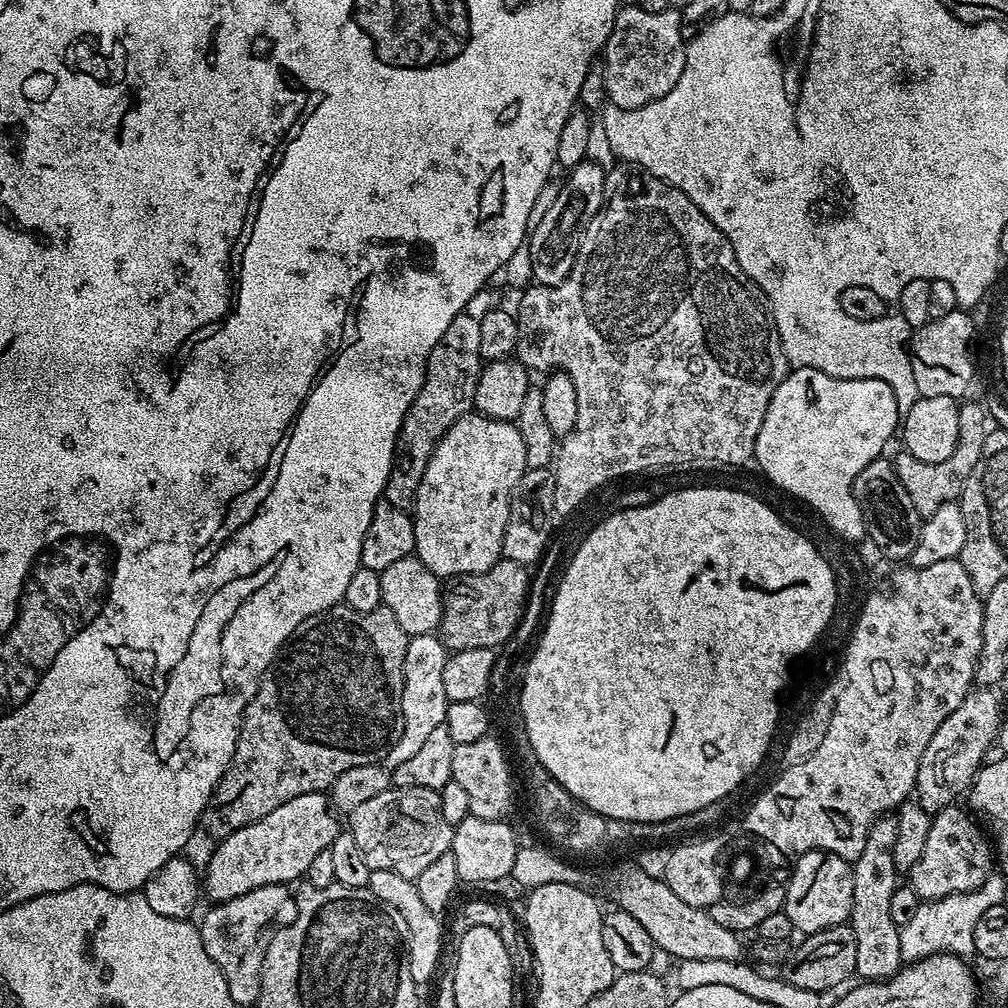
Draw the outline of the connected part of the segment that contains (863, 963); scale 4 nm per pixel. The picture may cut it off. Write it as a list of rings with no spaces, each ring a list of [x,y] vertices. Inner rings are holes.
[[[895,815],[879,816],[866,834],[866,846],[852,864],[854,898],[850,927],[854,934],[855,975],[864,982],[883,982],[902,967],[900,959],[900,925],[890,918],[890,897],[898,886],[898,873],[894,866],[894,842],[898,838]]]

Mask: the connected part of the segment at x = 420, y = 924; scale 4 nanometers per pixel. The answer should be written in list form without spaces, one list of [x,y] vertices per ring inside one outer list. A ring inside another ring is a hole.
[[[372,870],[368,879],[368,889],[378,898],[382,898],[382,902],[386,902],[386,906],[394,906],[394,910],[398,910],[398,914],[402,914],[402,918],[406,922],[410,978],[414,978],[414,982],[418,986],[424,986],[431,980],[433,983],[438,972],[436,967],[440,964],[440,951],[444,948],[444,928],[440,925],[441,917],[422,903],[416,881],[402,878],[402,874],[394,874],[394,870]]]

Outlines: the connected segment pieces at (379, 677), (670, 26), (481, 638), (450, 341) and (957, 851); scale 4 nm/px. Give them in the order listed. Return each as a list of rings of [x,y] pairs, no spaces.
[[[346,606],[328,608],[322,614],[314,614],[306,618],[294,630],[294,634],[284,643],[280,650],[280,655],[272,662],[271,668],[260,680],[258,690],[254,698],[246,706],[244,720],[240,723],[240,733],[238,742],[234,746],[234,758],[230,758],[230,766],[222,774],[218,786],[210,794],[208,805],[204,807],[204,812],[200,816],[199,827],[204,828],[208,836],[213,836],[213,841],[225,840],[230,834],[242,830],[242,826],[250,826],[270,810],[278,810],[282,802],[290,802],[290,798],[298,798],[298,794],[310,794],[311,792],[324,792],[331,789],[334,781],[346,774],[346,770],[354,770],[354,766],[366,766],[367,764],[378,764],[384,761],[390,746],[398,742],[398,734],[402,734],[402,686],[404,685],[404,663],[406,662],[406,646],[410,637],[404,633],[402,626],[398,626],[398,618],[390,614],[390,610],[381,607],[378,610],[370,610],[366,614],[358,614],[358,610],[350,610]]]
[[[625,3],[614,18],[614,30],[610,30],[610,38],[604,44],[602,63],[604,65],[604,81],[606,82],[607,103],[614,108],[634,110],[638,106],[646,106],[674,90],[678,78],[682,78],[682,70],[686,66],[686,31],[682,16],[675,8],[668,7],[662,14],[650,14],[642,10],[639,3]]]
[[[501,558],[494,566],[490,566],[490,570],[467,577],[463,582],[457,583],[460,585],[452,593],[449,591],[445,595],[438,635],[449,653],[483,648],[499,649],[507,643],[519,626],[520,618],[526,609],[524,599],[528,596],[528,572],[525,565]]]
[[[466,314],[456,316],[446,329],[446,334],[438,338],[438,346],[430,350],[422,390],[418,390],[400,427],[400,437],[396,440],[396,459],[392,462],[390,478],[384,487],[383,499],[398,506],[398,510],[411,513],[415,509],[418,482],[422,482],[422,474],[426,474],[426,462],[430,462],[446,430],[450,430],[458,418],[473,411],[474,390],[478,386],[482,367],[481,350],[480,321]]]
[[[953,806],[943,808],[932,817],[930,835],[926,838],[922,858],[914,862],[910,873],[912,889],[920,895],[921,901],[937,900],[950,894],[974,890],[982,886],[984,879],[993,871],[993,845],[985,829],[983,827],[980,829],[971,820],[973,817],[965,812],[960,809],[960,806]]]

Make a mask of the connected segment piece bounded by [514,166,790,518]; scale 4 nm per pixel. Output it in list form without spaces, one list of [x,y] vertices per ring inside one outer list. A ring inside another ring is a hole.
[[[628,166],[616,167],[620,168],[613,172],[611,169],[607,173],[606,184],[609,189],[625,187],[624,192],[616,192],[613,196],[611,193],[598,214],[585,226],[584,237],[580,239],[580,249],[570,274],[558,286],[533,283],[523,289],[519,293],[520,305],[514,308],[518,326],[515,359],[533,373],[565,372],[574,382],[574,390],[578,393],[578,422],[574,422],[574,430],[570,430],[570,434],[559,441],[554,457],[556,473],[552,476],[552,504],[556,507],[557,514],[565,518],[571,517],[587,501],[589,495],[603,489],[608,484],[607,480],[616,480],[619,476],[632,478],[637,474],[662,470],[658,468],[668,468],[671,464],[681,464],[684,468],[691,464],[697,464],[700,468],[707,464],[740,468],[747,460],[749,463],[756,455],[756,439],[758,430],[762,430],[762,418],[766,418],[766,406],[770,406],[774,390],[790,371],[772,317],[772,307],[768,305],[764,291],[742,270],[722,230],[718,230],[718,226],[714,226],[714,222],[710,222],[710,218],[702,214],[702,210],[698,210],[698,206],[694,206],[694,202],[690,202],[686,194],[682,194],[682,190],[643,171],[633,171]]]

